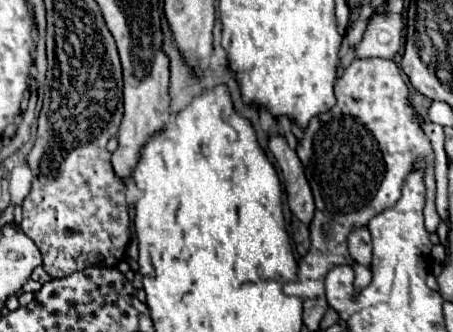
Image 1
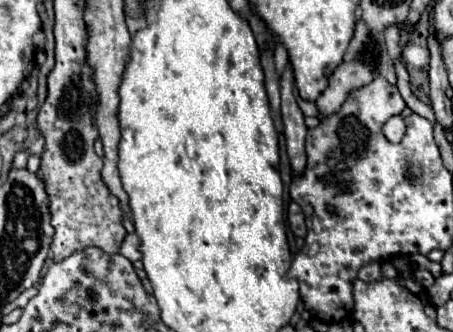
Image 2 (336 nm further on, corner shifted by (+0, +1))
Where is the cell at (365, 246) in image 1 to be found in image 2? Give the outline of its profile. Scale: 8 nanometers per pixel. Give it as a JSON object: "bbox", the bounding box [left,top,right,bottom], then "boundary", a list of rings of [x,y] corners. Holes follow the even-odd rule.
{"bbox":[359,262,381,282],"boundary":[[[369,262],[369,264],[365,264],[365,266],[359,270],[359,278],[361,278],[361,280],[365,280],[365,282],[379,280],[379,278],[381,278],[379,262]]]}

